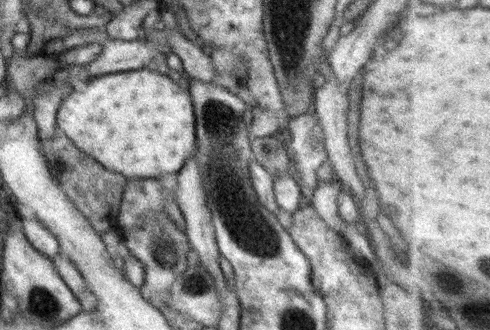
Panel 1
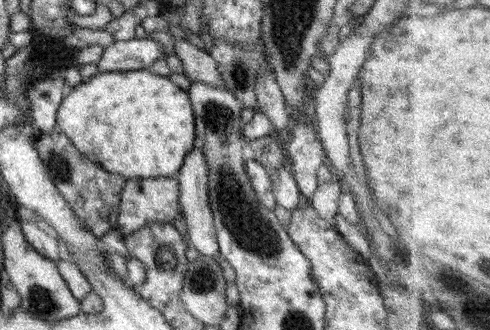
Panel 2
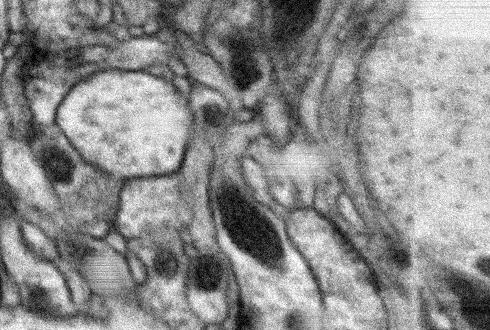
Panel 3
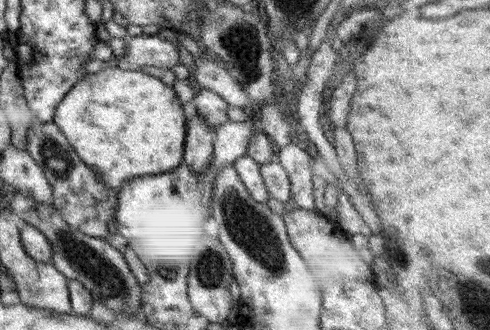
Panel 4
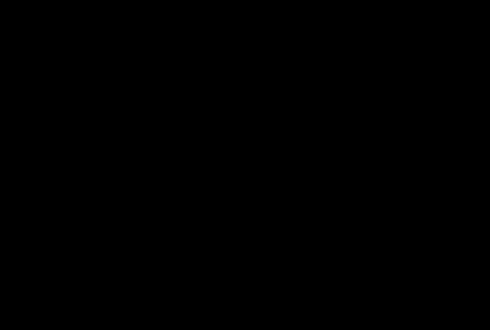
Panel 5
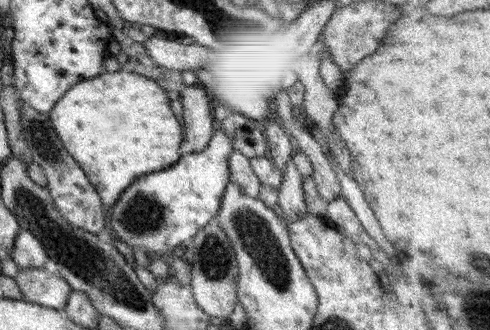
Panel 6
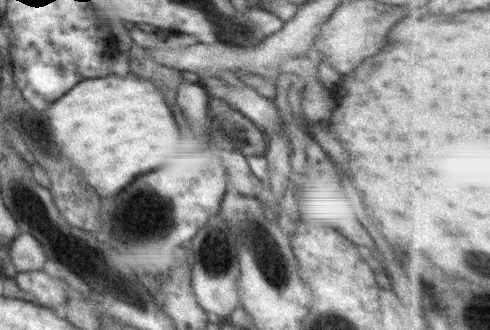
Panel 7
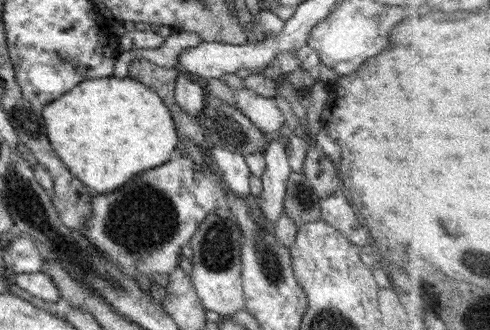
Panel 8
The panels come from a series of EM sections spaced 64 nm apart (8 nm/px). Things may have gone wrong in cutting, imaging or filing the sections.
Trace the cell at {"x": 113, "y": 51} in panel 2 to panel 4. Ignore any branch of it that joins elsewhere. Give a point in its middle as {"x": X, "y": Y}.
{"x": 145, "y": 50}

